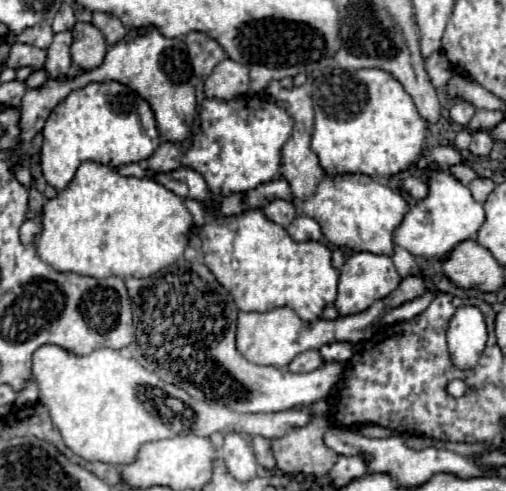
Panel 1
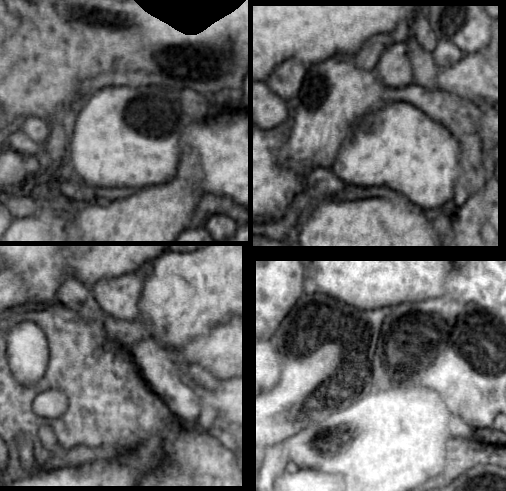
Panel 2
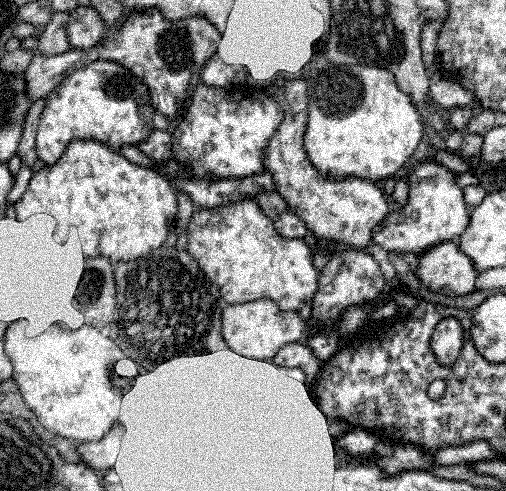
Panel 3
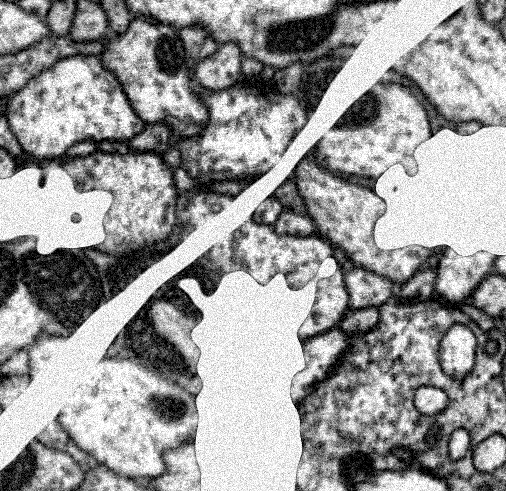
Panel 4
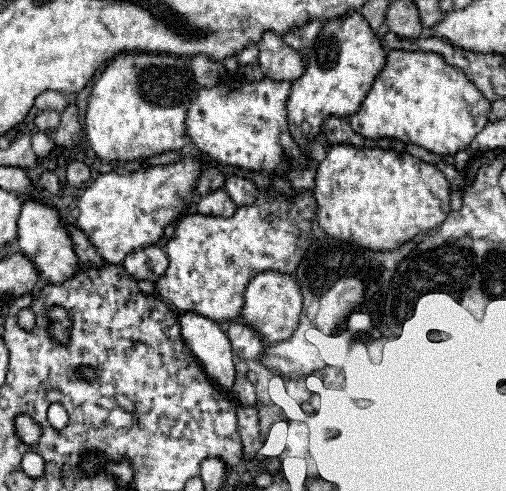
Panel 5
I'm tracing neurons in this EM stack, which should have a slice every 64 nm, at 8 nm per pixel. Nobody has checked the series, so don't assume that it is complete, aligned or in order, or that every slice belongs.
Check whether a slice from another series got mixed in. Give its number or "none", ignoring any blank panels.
none

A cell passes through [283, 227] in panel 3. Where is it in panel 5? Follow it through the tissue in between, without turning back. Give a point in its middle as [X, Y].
[217, 203]

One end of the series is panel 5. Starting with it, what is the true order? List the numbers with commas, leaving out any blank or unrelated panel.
5, 4, 2, 1, 3

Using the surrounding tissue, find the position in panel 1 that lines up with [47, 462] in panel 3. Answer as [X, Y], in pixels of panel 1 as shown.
[75, 483]

